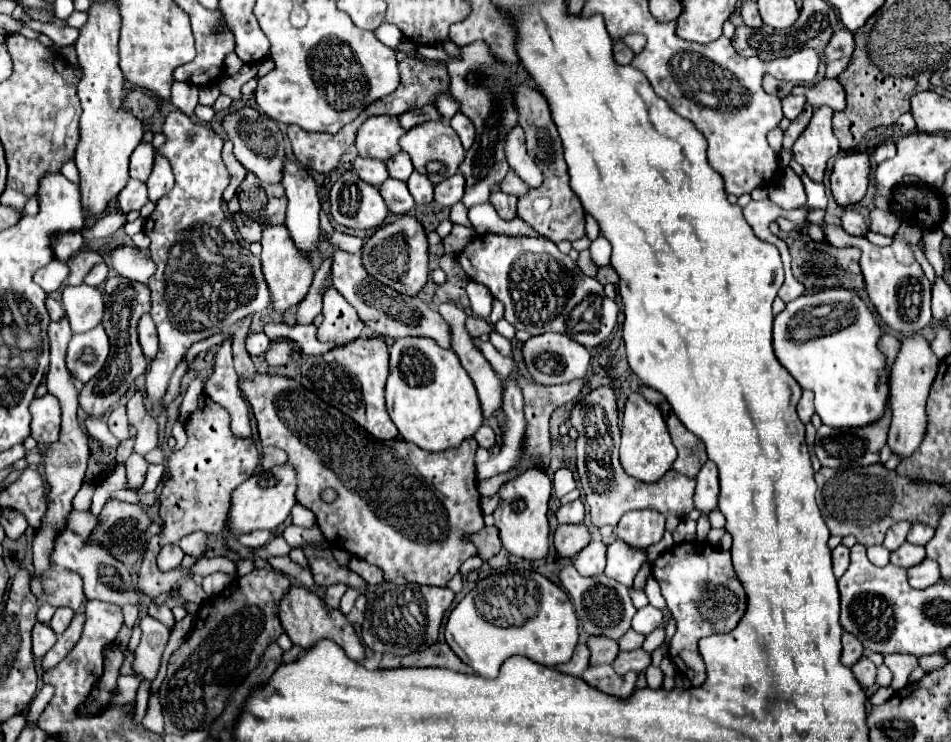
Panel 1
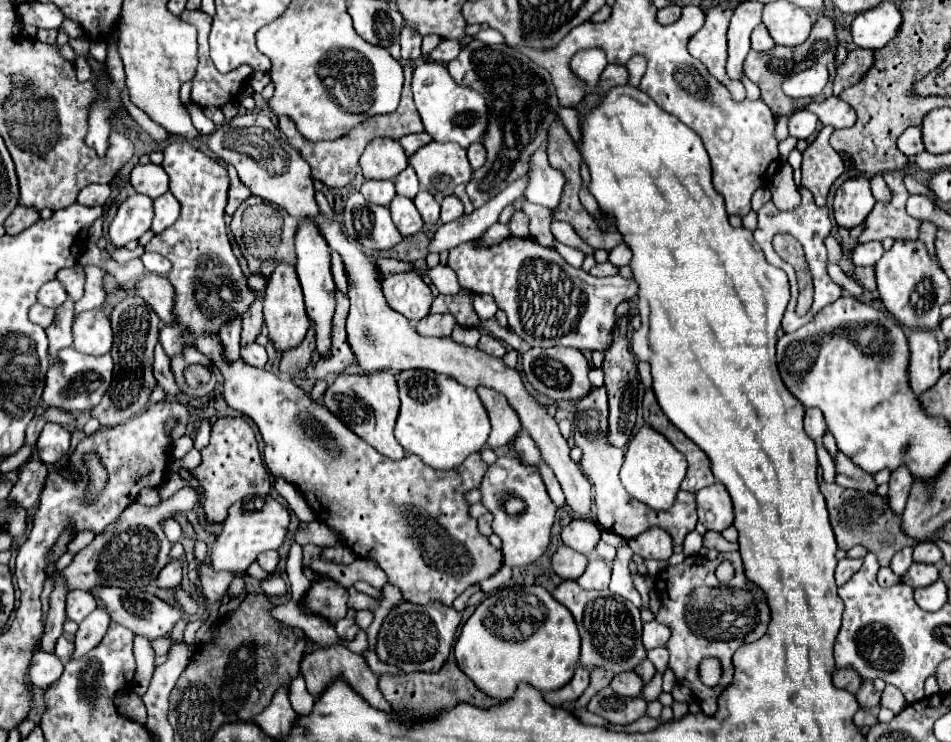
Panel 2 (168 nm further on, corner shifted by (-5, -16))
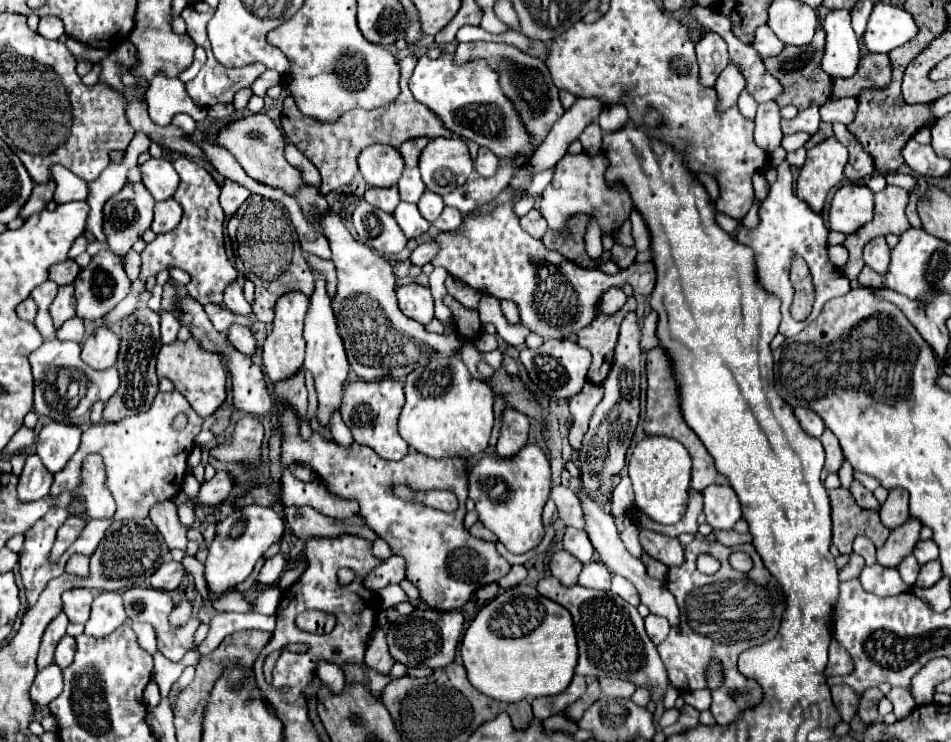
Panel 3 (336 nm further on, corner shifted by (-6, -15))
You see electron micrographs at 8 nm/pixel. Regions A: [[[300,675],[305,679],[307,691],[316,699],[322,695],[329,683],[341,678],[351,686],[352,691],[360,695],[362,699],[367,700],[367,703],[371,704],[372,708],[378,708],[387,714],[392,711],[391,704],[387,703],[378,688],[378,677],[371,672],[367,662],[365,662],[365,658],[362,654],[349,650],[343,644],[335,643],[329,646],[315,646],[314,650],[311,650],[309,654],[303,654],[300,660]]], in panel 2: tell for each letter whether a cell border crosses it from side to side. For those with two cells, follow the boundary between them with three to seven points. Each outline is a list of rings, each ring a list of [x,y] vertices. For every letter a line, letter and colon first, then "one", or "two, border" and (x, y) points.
A: one

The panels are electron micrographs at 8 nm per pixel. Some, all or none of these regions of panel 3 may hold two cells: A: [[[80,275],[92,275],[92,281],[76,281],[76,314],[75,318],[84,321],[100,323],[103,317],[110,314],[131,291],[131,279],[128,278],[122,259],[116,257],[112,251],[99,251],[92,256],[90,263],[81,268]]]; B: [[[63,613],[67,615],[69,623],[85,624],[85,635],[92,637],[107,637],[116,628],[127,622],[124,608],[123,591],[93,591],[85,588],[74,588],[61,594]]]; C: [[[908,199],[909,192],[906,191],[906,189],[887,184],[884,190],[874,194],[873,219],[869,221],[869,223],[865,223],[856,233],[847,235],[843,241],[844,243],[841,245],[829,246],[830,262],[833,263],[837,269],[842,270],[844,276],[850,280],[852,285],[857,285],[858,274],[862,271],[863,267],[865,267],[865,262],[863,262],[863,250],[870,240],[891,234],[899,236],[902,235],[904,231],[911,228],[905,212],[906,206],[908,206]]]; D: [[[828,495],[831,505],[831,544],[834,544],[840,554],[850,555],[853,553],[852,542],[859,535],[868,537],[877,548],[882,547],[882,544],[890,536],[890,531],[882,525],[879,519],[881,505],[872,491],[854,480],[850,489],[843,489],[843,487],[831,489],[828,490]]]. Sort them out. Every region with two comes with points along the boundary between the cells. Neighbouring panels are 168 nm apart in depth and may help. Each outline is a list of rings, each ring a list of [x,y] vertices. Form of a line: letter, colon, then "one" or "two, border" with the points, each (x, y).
A: one
B: two, border (94, 592), (90, 605), (90, 614), (84, 623)
C: two, border (843, 244), (848, 257), (841, 269)
D: two, border (849, 489), (849, 493), (859, 506), (878, 512)

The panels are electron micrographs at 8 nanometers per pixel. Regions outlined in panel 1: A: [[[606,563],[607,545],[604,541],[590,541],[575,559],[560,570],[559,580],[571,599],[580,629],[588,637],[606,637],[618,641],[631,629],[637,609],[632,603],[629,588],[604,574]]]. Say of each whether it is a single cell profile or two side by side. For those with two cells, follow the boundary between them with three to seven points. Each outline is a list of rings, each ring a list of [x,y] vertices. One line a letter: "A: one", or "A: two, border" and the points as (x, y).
A: two, border (571, 560), (572, 565), (582, 575), (588, 576), (603, 573)

